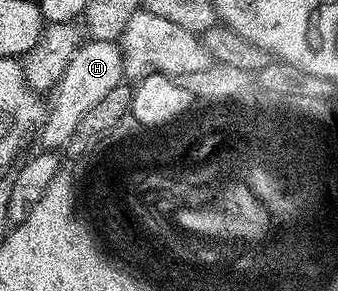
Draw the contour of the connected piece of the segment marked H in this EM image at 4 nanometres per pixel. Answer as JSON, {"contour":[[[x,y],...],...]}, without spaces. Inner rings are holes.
{"contour":[[[114,40],[102,42],[83,41],[81,48],[68,60],[68,68],[64,68],[64,76],[52,91],[54,99],[48,102],[48,111],[40,127],[42,142],[47,151],[58,152],[69,147],[72,136],[76,132],[76,124],[80,124],[80,116],[97,104],[112,88],[123,85],[124,63],[119,43]]]}

